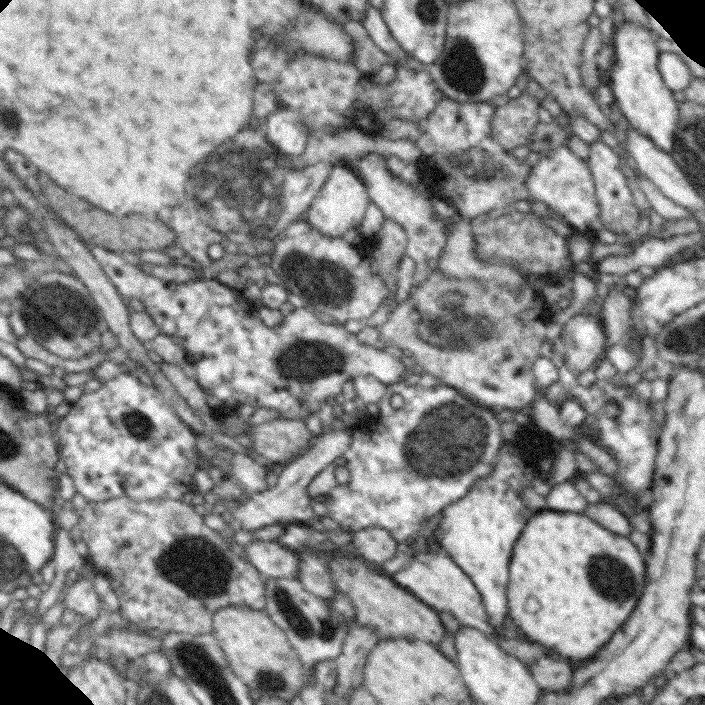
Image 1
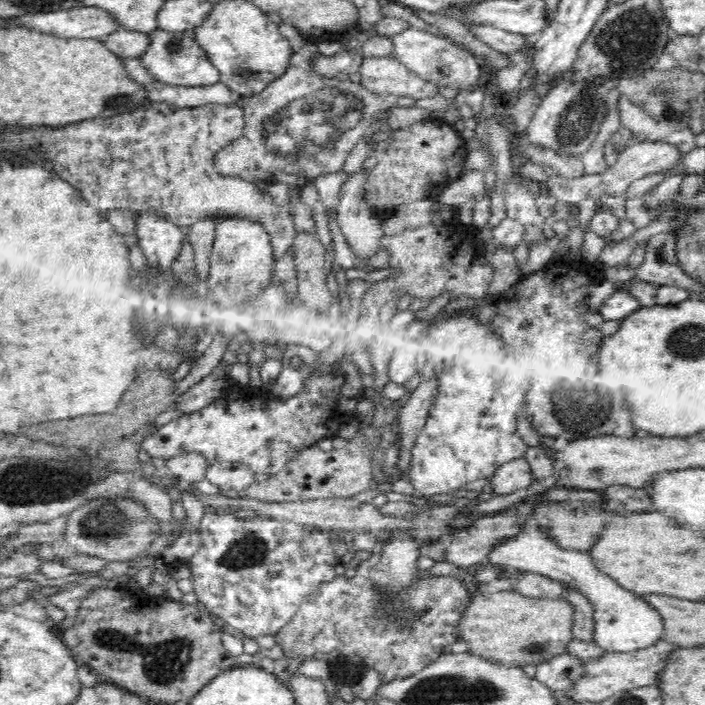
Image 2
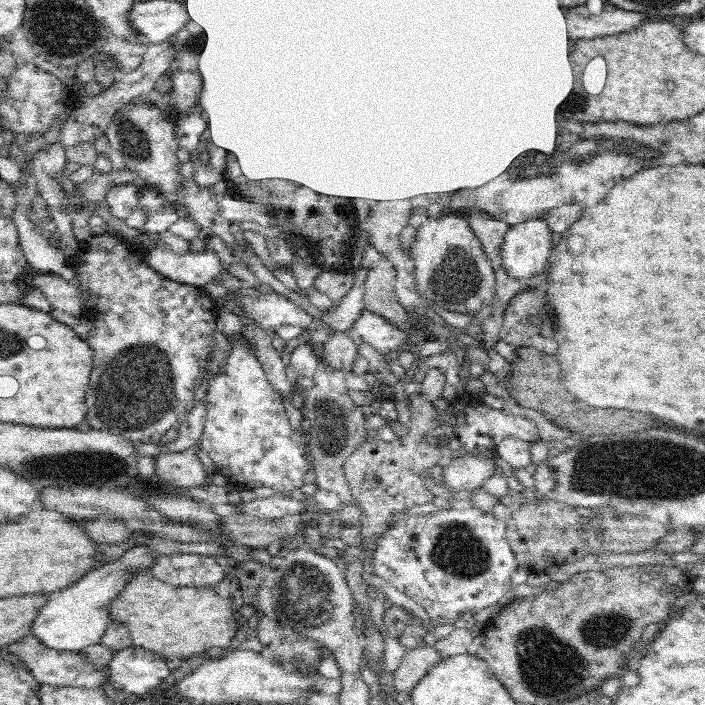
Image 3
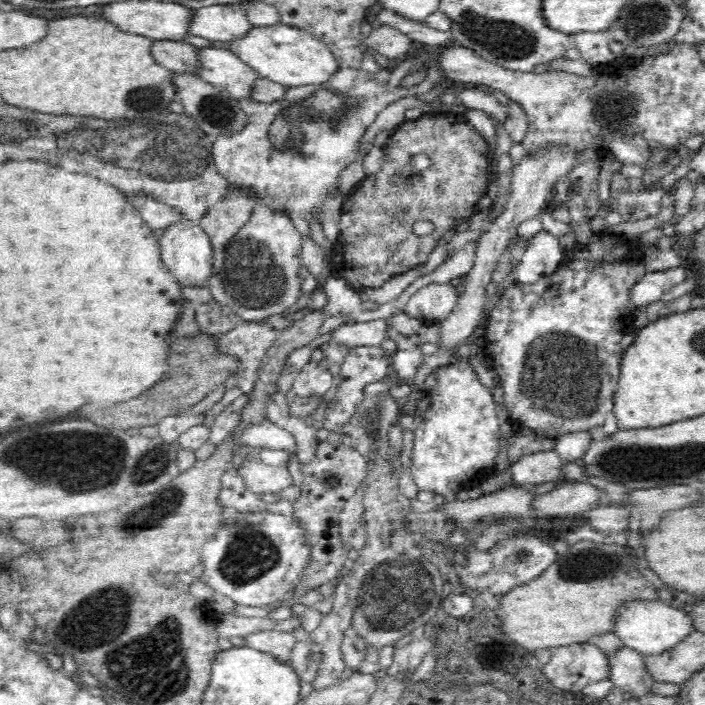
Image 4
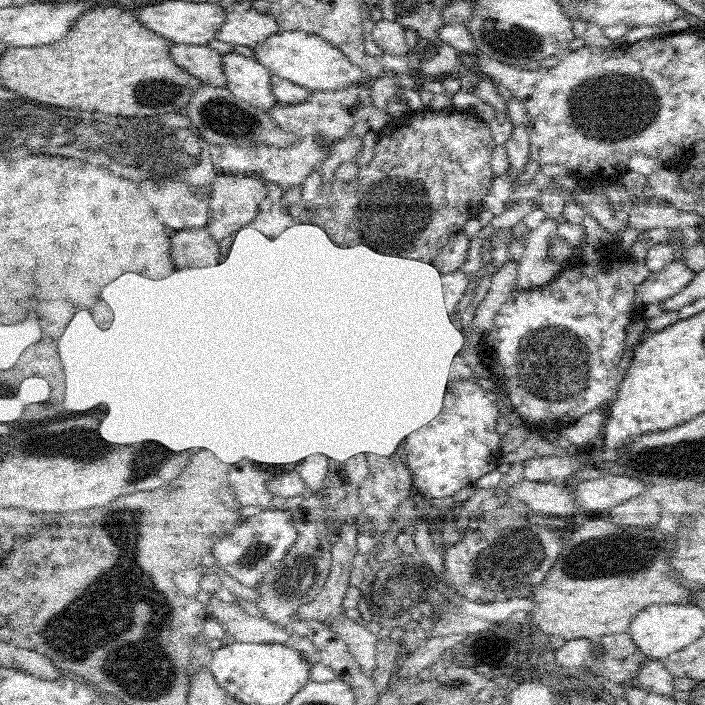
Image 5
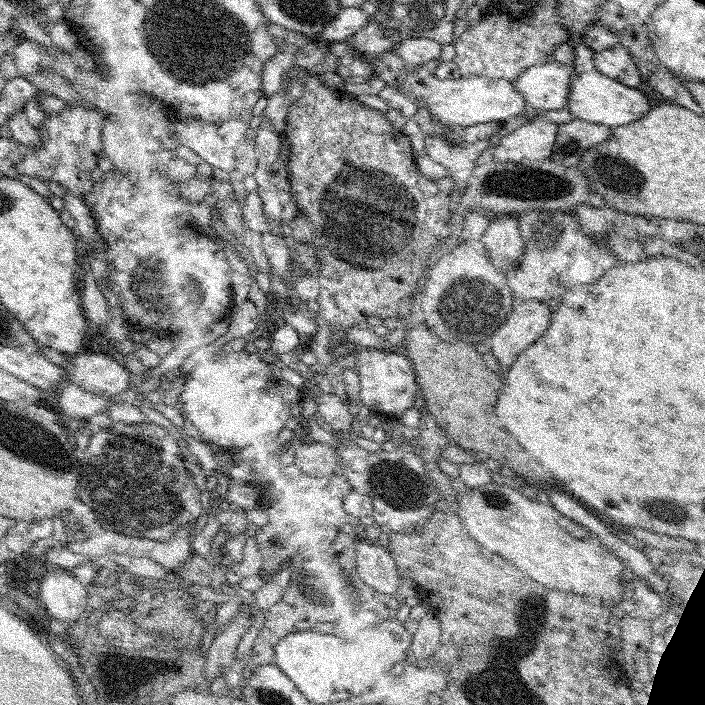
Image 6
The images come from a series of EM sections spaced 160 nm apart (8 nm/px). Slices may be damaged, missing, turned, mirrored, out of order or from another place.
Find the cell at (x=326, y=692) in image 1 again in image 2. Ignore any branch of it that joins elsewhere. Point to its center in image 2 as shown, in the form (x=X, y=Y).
(x=585, y=628)

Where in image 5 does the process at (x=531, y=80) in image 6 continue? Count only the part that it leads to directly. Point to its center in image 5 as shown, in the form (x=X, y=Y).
(x=247, y=26)

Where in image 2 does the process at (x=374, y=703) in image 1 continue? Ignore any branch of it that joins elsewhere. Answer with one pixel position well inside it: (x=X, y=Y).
(x=690, y=624)

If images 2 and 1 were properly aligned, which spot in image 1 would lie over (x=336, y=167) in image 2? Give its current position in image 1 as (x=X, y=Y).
(x=470, y=211)

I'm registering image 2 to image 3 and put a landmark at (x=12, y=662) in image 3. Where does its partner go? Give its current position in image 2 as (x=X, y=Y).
(x=699, y=664)

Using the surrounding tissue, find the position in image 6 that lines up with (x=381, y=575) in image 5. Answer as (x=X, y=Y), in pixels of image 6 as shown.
(x=245, y=544)

